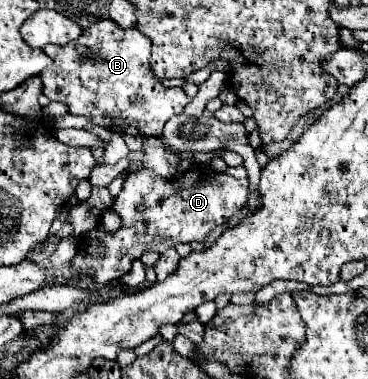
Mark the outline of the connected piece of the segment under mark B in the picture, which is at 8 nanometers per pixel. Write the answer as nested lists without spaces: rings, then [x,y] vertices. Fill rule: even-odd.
[[[111,18],[99,20],[93,26],[85,28],[81,38],[65,46],[45,46],[45,54],[53,60],[43,72],[43,94],[49,100],[65,102],[71,114],[87,116],[95,124],[123,134],[141,134],[141,136],[161,136],[165,122],[173,114],[181,114],[183,108],[191,102],[185,90],[165,88],[161,82],[153,80],[149,70],[151,42],[137,28],[121,30]],[[75,44],[83,44],[89,50],[97,52],[79,56]]]

